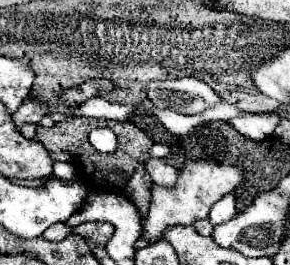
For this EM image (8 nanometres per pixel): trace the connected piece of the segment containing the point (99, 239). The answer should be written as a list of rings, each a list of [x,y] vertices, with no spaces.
[[[83,222],[83,224],[75,226],[73,232],[79,234],[79,236],[83,236],[91,244],[97,242],[97,244],[105,246],[107,240],[113,234],[113,228],[111,228],[111,224],[103,224],[103,222]]]

